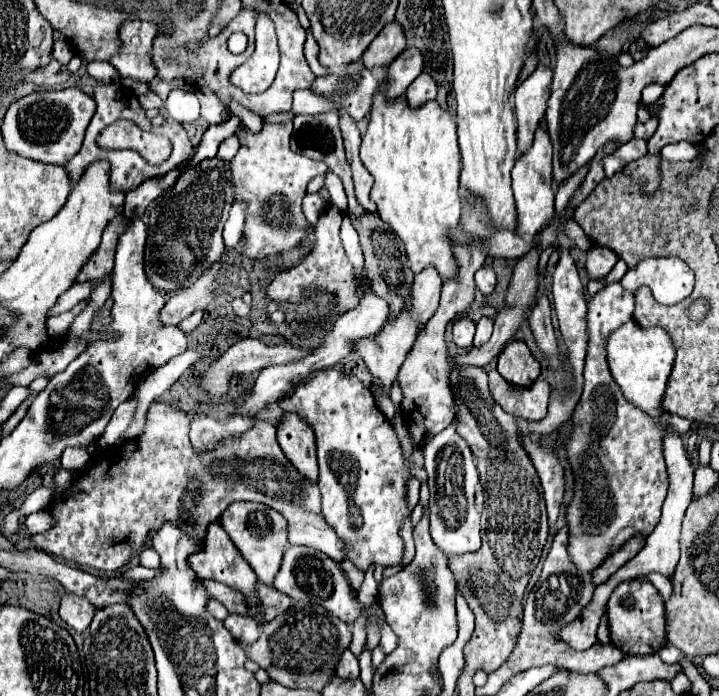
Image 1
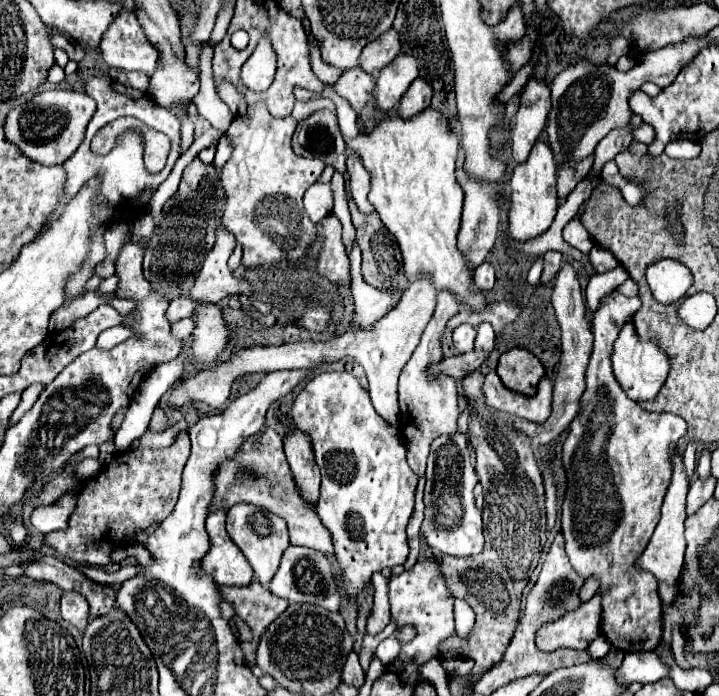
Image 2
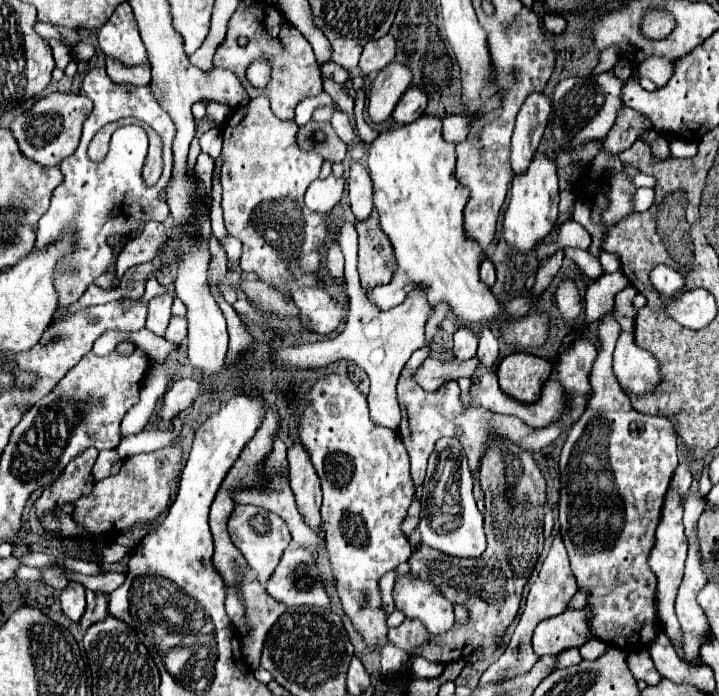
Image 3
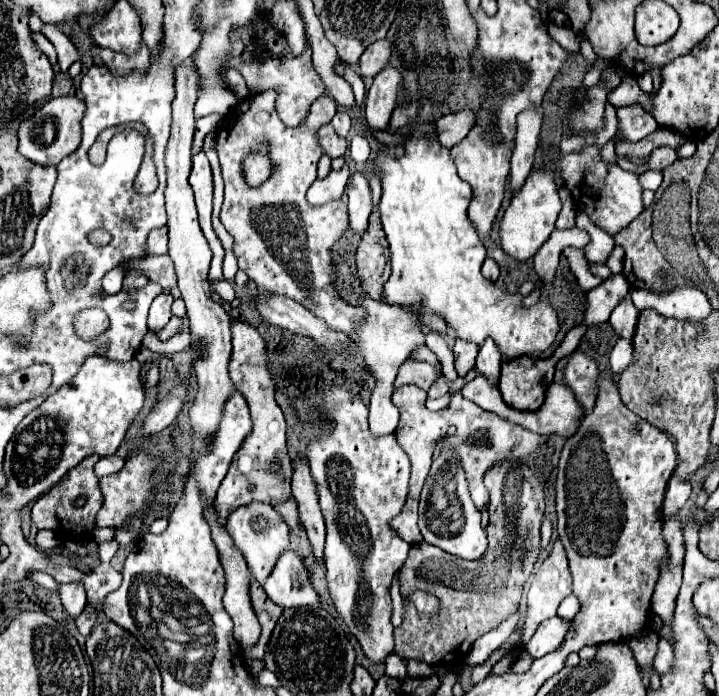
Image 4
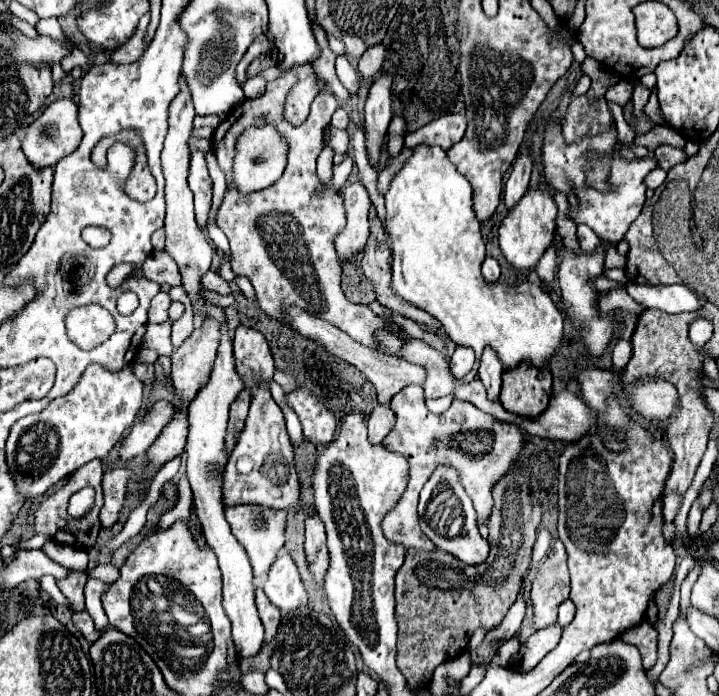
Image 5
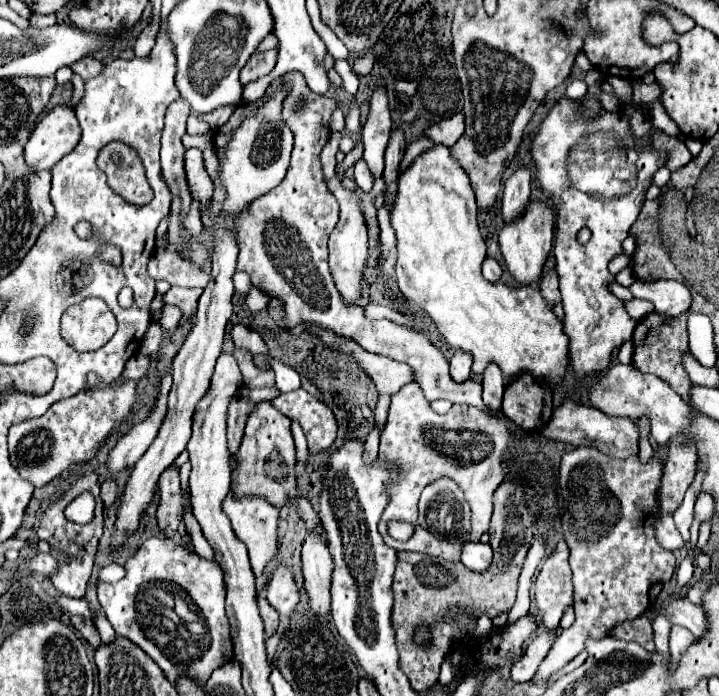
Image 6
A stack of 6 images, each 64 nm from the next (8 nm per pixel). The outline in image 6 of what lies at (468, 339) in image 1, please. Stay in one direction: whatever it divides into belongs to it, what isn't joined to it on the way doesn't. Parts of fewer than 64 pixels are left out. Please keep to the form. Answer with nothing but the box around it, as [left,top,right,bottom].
[450,352,472,382]

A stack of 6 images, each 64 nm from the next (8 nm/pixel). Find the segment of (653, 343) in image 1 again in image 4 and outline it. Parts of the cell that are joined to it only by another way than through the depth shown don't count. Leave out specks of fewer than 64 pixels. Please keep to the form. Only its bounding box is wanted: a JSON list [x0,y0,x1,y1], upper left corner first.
[610,340,634,374]

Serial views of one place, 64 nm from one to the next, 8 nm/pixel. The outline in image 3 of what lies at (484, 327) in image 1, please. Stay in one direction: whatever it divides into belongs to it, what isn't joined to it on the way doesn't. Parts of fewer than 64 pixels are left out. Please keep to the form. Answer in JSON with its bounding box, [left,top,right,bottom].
[478,330,498,368]

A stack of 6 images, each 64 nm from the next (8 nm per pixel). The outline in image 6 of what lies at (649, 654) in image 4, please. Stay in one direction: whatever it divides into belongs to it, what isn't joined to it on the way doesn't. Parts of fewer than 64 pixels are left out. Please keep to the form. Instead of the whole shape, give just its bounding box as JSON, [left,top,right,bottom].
[612,616,654,652]

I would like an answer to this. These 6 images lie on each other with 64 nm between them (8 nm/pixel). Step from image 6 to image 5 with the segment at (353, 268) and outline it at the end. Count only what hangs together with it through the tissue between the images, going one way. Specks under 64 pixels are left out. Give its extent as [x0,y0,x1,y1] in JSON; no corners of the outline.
[317,146,370,264]

